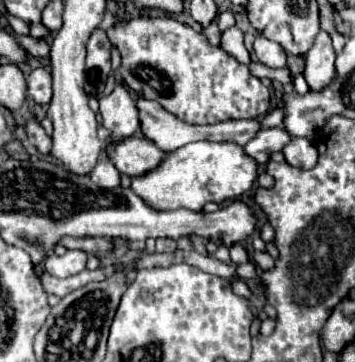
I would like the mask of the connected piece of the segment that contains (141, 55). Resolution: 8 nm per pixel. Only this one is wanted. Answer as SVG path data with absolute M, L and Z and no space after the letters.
M139 16L107 30L111 44L121 54L119 76L123 84L147 100L159 102L167 112L189 124L217 124L235 118L263 118L271 106L271 92L245 64L239 64L221 46L211 46L203 32L175 20L173 16Z

